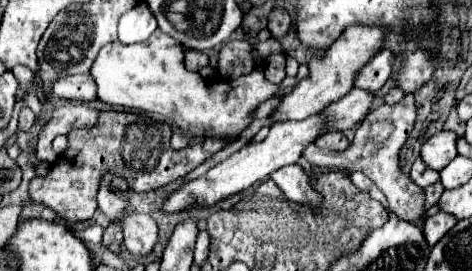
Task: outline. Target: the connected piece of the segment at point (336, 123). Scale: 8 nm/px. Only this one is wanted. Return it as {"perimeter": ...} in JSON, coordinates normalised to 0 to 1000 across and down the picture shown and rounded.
{"perimeter":[[[746,325],[725,369],[712,369],[708,384],[695,384],[678,421],[691,428],[691,487],[725,487],[758,458],[788,384],[788,347],[763,325]]]}

